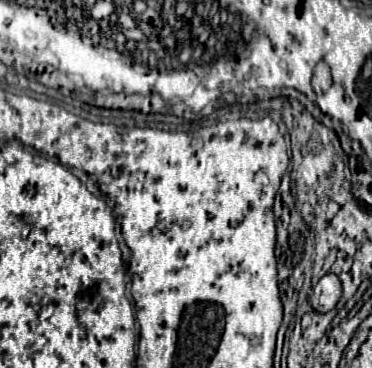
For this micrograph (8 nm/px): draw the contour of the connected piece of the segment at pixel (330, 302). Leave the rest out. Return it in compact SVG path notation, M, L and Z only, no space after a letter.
M324 275L318 285L314 287L314 295L312 295L312 307L318 313L328 313L336 307L338 299L342 295L342 285L340 279L336 275Z

